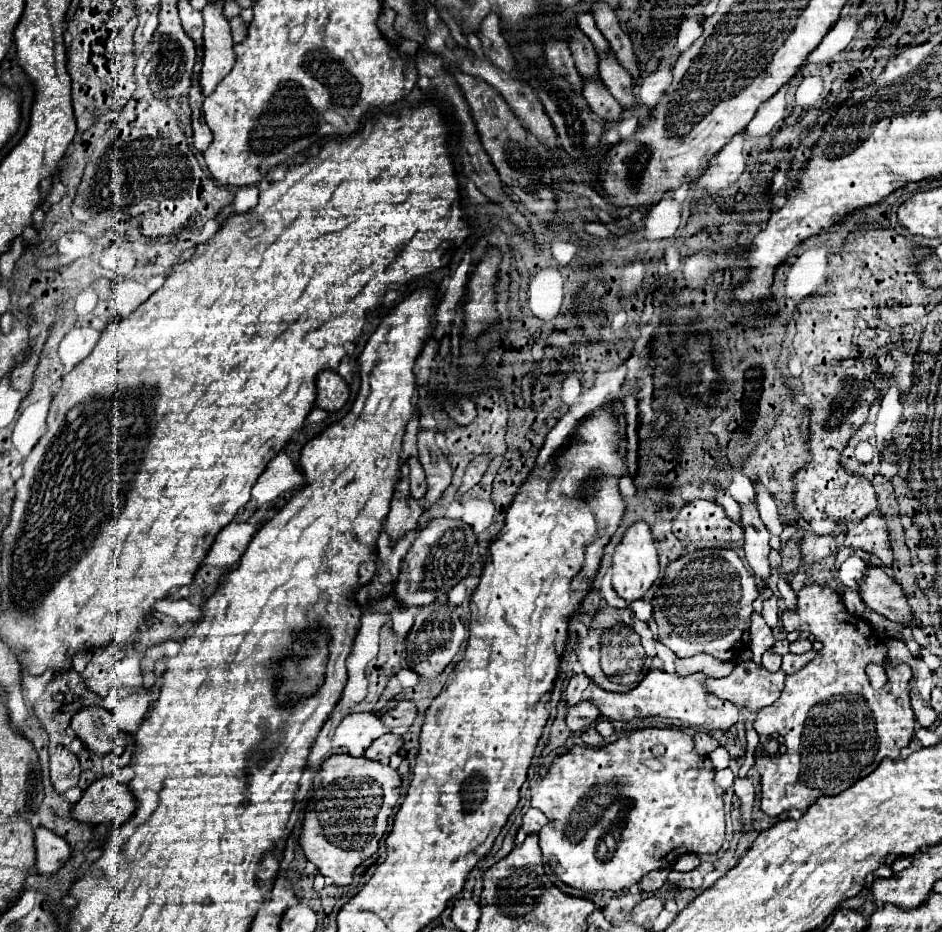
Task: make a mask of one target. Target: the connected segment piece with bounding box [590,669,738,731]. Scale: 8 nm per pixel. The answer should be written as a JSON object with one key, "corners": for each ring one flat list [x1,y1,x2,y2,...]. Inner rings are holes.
{"corners":[[654,669,650,671,636,689,628,693,610,693,600,689,596,683,592,683,590,689,590,701,600,709,602,717,610,721,630,721,634,717,650,717,650,715,660,715,660,717,674,717,680,719,692,727,700,727,706,731,712,729,730,729,732,725,738,723,738,707,732,705,730,701,718,699,710,693,704,691,702,687,702,675,694,673,688,677,678,677,670,675,666,671]]}

